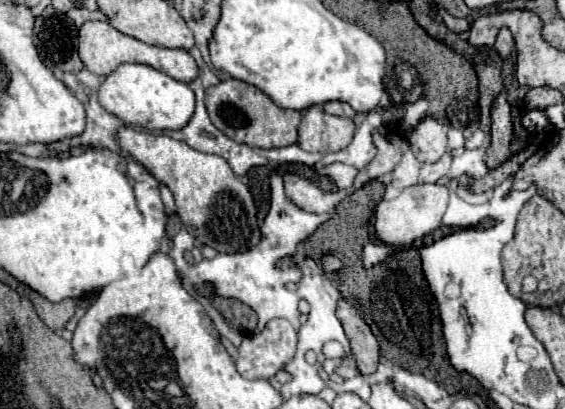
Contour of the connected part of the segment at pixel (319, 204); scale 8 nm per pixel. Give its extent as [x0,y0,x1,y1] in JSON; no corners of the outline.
[285,174,341,214]

